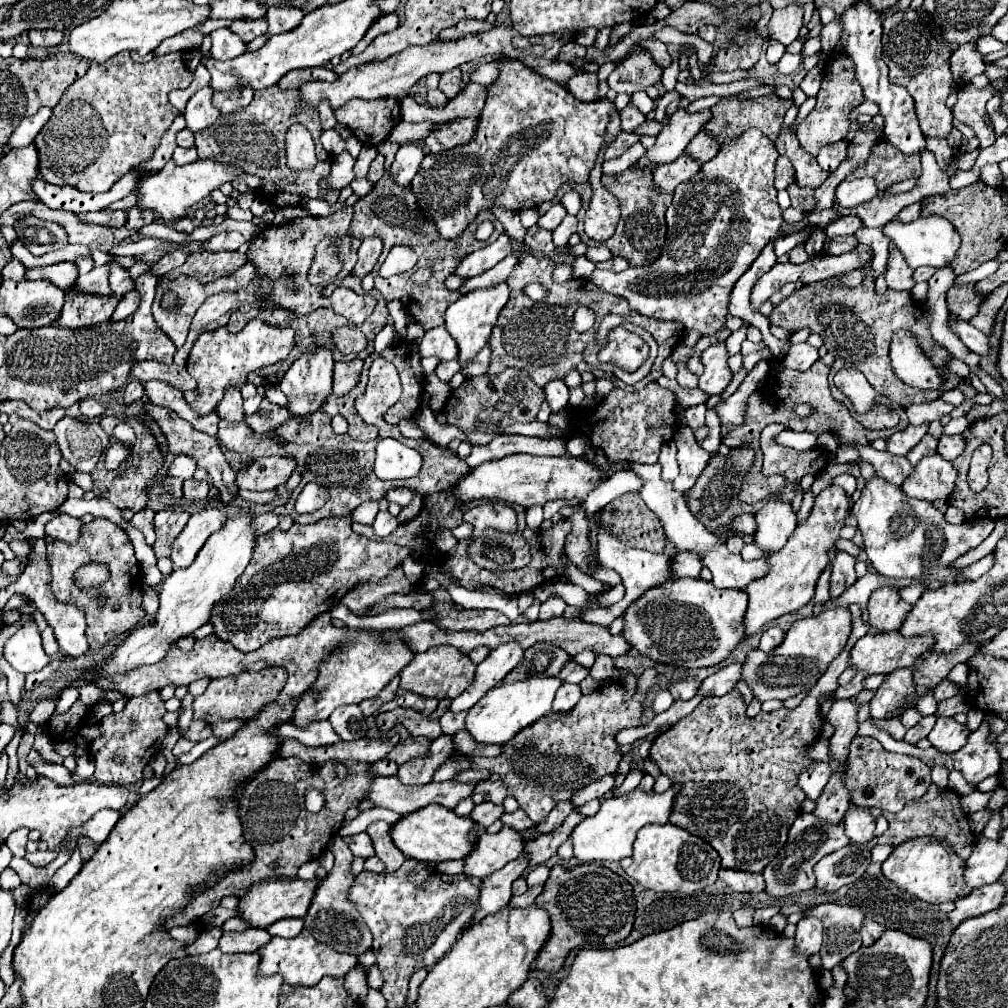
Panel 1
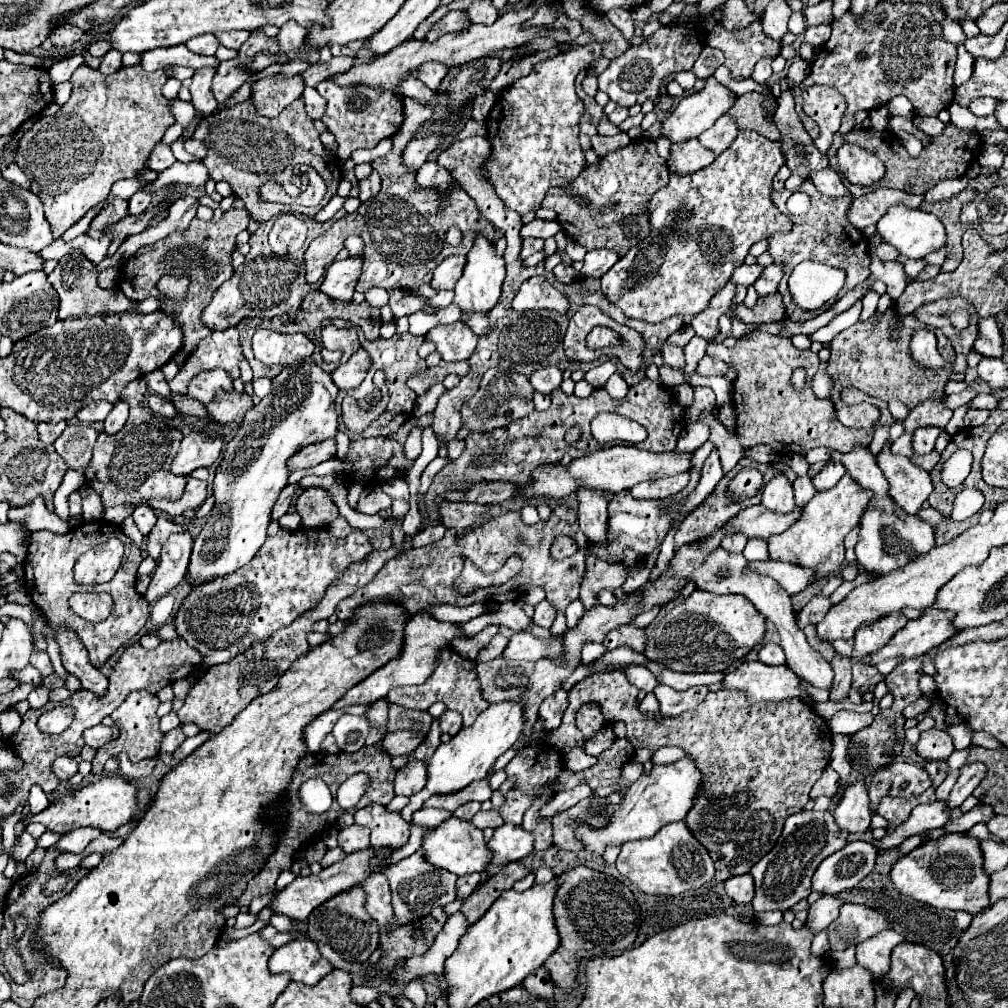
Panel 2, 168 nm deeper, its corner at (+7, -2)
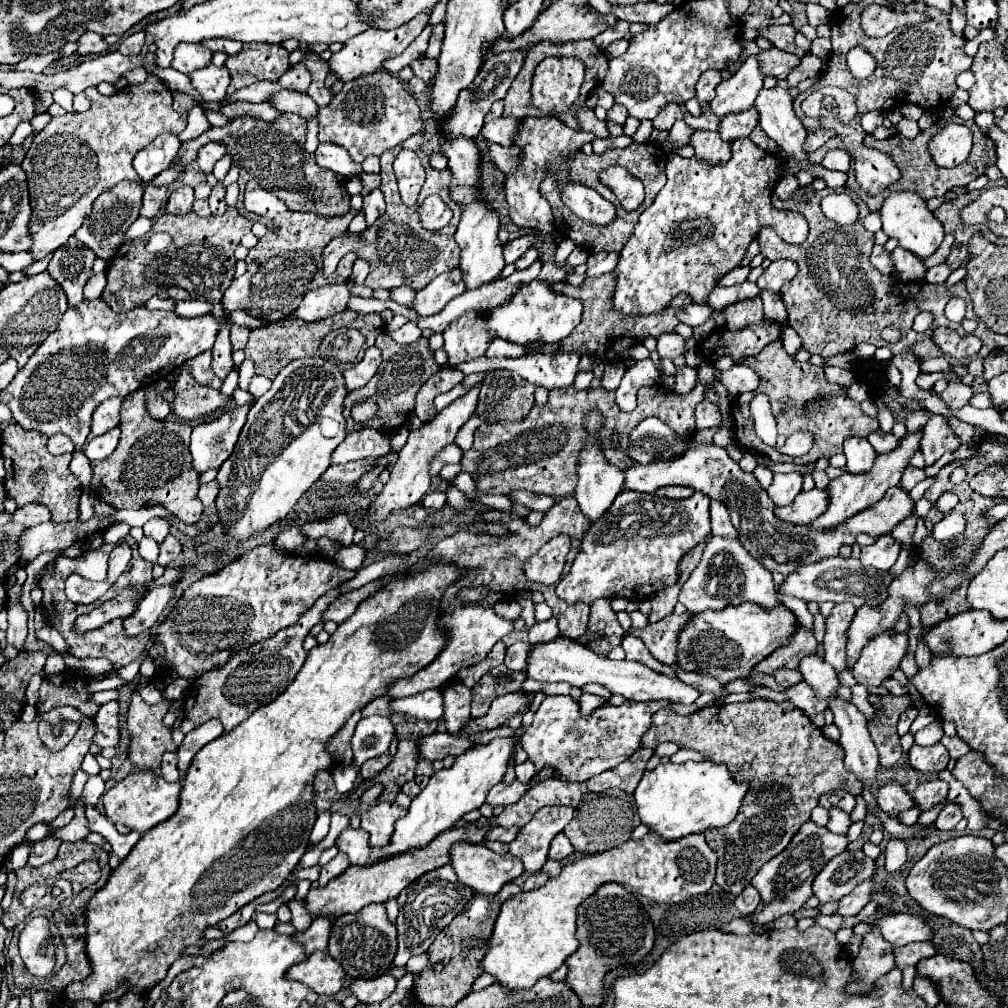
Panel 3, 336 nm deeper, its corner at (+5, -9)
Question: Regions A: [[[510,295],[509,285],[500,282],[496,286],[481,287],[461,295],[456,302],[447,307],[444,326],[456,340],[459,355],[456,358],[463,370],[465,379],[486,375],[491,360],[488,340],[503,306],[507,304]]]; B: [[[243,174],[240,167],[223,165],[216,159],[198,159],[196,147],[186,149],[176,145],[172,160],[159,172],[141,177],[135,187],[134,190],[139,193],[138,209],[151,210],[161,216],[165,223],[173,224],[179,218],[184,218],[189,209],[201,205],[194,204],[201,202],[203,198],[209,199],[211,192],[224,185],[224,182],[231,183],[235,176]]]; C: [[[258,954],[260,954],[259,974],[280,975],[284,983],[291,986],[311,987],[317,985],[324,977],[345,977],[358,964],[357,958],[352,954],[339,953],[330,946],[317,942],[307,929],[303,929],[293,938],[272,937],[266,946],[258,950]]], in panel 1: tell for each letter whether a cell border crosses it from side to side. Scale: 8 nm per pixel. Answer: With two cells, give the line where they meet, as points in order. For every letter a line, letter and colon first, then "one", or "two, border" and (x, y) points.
A: two, border (487, 345), (474, 356), (462, 369)
B: two, border (197, 159), (183, 165), (178, 165), (172, 160)
C: one

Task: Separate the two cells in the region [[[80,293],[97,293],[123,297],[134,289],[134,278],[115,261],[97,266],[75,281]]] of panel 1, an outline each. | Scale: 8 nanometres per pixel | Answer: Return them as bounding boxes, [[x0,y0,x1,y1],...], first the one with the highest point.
[[109,261,134,297],[75,263,112,295]]

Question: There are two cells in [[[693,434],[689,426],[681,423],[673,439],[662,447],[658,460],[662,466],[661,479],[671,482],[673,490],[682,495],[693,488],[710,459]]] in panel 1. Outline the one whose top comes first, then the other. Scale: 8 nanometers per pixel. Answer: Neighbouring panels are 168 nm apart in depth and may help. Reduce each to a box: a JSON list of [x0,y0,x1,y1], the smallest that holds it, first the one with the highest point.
[[672,423,710,495],[658,439,679,483]]

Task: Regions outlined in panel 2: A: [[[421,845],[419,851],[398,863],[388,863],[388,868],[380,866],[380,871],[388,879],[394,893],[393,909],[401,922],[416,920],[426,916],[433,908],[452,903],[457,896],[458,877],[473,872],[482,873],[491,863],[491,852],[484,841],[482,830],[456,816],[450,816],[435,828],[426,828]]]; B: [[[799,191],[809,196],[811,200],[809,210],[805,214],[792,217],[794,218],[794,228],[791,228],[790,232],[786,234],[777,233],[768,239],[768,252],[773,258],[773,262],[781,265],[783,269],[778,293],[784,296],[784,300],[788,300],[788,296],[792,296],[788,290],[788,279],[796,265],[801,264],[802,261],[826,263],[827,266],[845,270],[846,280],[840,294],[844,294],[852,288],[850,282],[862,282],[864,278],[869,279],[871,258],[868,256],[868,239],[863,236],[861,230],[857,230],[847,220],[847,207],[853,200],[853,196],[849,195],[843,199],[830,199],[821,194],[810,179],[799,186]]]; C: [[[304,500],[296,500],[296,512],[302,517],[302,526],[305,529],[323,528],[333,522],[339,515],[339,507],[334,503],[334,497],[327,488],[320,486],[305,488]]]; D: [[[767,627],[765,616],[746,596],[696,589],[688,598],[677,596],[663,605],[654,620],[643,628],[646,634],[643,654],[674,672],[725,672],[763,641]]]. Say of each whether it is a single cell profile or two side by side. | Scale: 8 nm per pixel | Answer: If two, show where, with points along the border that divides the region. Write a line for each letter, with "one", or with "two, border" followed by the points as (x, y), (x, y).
A: two, border (419, 851), (433, 865), (452, 871), (458, 876)
B: one
C: one
D: one

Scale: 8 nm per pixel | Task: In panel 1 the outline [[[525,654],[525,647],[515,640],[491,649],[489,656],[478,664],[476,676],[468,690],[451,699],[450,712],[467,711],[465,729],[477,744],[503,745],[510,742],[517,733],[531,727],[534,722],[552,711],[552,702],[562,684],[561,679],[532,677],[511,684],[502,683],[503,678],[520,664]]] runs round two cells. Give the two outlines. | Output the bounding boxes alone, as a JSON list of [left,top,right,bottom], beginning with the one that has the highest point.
[[449,640,525,713],[465,677,561,745]]

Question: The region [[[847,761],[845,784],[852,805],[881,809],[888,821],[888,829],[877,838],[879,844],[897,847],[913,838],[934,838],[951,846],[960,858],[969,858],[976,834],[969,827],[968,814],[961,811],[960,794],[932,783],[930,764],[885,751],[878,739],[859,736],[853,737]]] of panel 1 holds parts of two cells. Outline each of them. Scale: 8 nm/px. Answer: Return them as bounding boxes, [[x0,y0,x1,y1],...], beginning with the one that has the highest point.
[[845,737,931,812],[877,783,976,859]]

